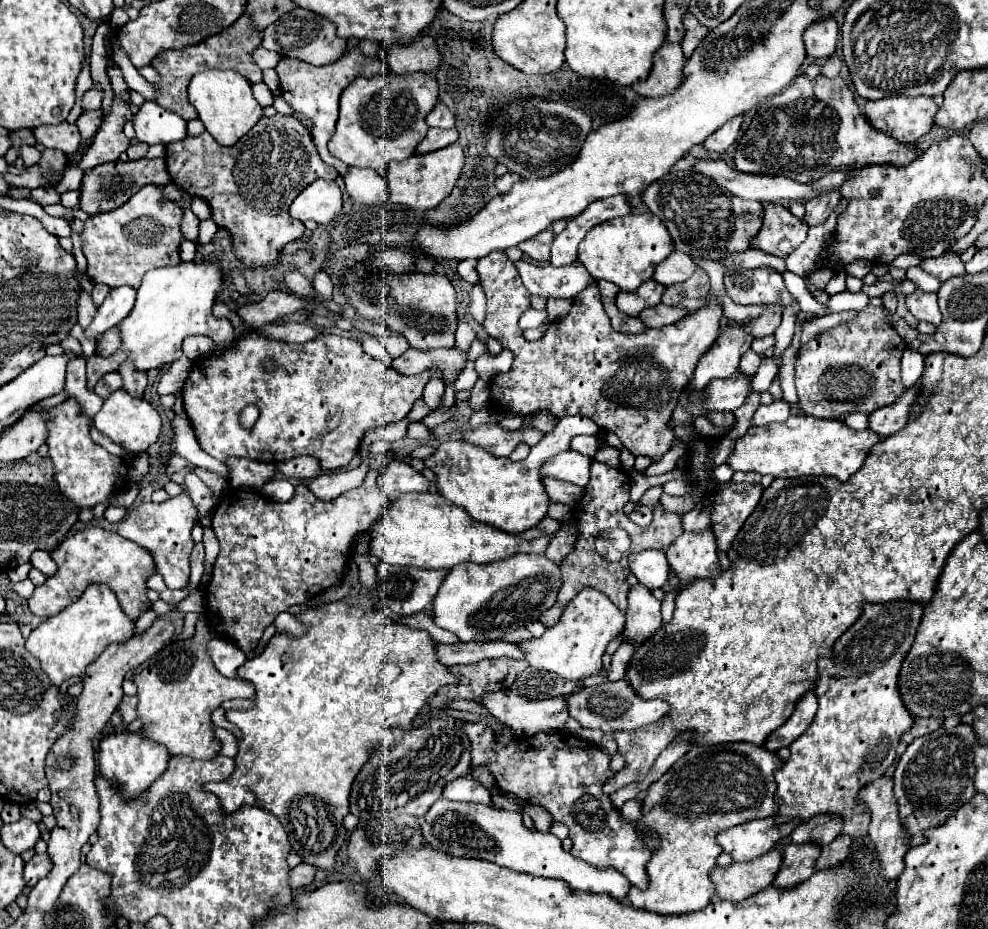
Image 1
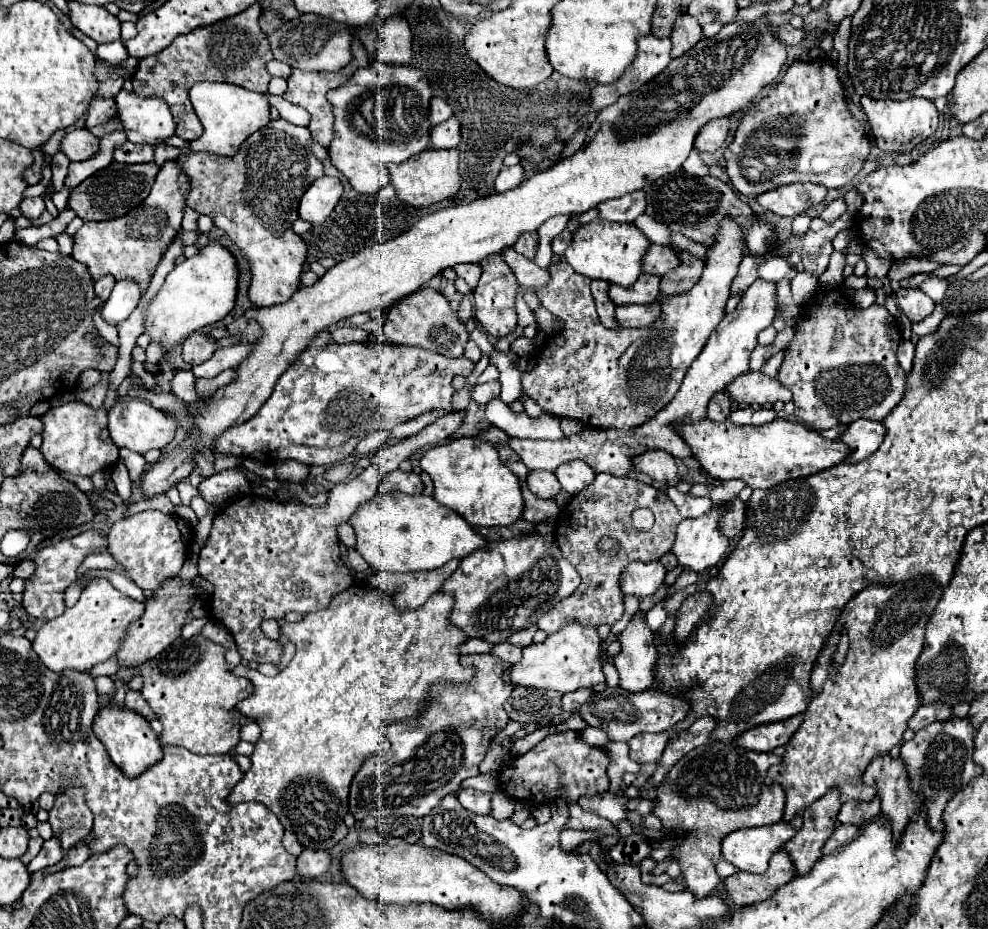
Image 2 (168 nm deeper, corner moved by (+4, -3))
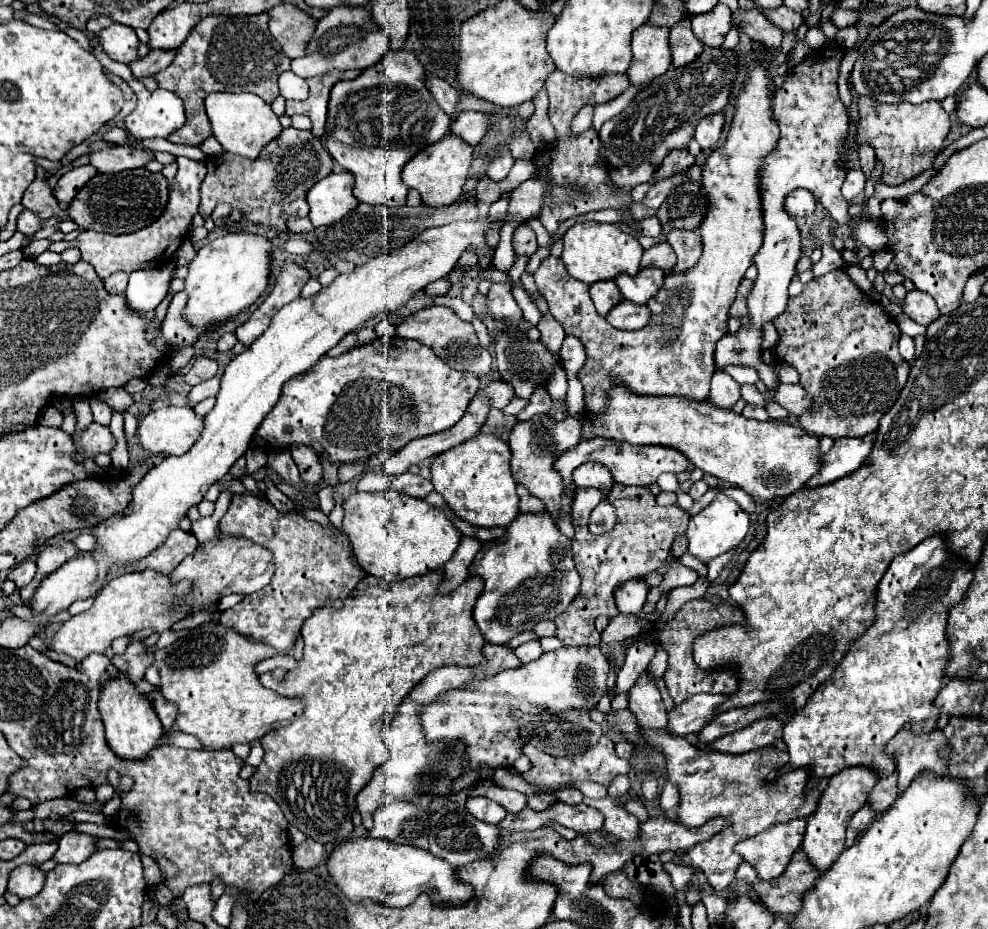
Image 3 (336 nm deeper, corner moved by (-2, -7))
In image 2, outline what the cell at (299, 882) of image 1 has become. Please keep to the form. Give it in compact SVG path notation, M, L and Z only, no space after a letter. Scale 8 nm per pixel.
M303 849L297 857L297 873L309 879L321 877L331 865L329 853L323 849Z

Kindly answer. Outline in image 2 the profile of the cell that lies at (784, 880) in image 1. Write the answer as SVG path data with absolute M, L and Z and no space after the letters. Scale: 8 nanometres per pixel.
M833 787L825 797L817 799L803 811L803 827L787 841L785 851L795 861L797 875L805 875L821 859L821 849L835 829L835 819L841 809L839 791Z

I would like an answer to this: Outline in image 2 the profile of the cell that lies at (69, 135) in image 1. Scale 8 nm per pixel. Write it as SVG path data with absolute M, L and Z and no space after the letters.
M73 129L65 135L61 151L71 161L87 161L99 151L99 137L95 137L89 129Z

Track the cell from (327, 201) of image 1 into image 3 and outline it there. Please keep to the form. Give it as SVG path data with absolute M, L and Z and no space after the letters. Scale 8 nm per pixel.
M341 171L317 181L307 193L307 203L311 209L309 219L315 227L339 221L359 205L353 195L353 175Z

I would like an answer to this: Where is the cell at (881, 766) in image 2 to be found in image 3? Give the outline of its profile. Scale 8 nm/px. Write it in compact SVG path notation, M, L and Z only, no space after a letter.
M903 729L885 747L885 753L895 757L899 773L899 793L903 793L911 785L911 781L923 771L932 771L938 777L944 776L947 772L949 745L941 731L913 735L907 729Z

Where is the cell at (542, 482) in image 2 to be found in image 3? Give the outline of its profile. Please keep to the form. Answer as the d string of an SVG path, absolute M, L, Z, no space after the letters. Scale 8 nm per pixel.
M535 415L529 421L519 421L509 437L509 447L513 453L511 459L511 471L517 483L525 485L531 495L541 499L547 505L547 511L557 519L561 511L561 493L563 493L563 481L557 471L553 471L553 461L563 453L569 445L569 441L581 441L581 429L583 421L567 415L563 421L553 421L547 415Z

